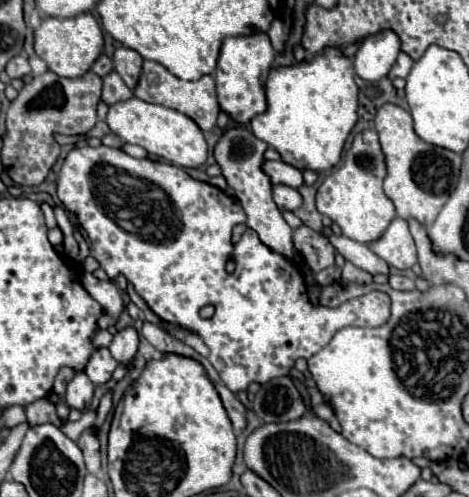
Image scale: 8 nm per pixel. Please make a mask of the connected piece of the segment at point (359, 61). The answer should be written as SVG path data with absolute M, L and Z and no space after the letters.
M394 30L370 34L354 54L354 72L368 82L378 82L388 76L398 52L400 36Z

